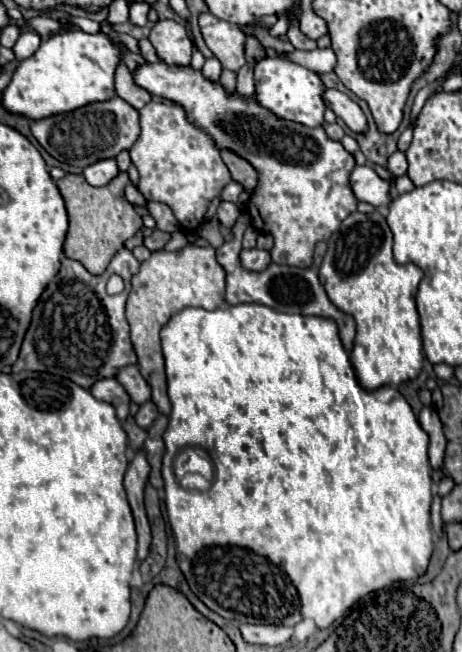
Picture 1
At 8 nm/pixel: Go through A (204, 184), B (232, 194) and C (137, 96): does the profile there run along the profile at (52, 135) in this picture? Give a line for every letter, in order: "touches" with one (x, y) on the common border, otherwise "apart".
A: touches (140, 130)
B: apart
C: touches (127, 102)

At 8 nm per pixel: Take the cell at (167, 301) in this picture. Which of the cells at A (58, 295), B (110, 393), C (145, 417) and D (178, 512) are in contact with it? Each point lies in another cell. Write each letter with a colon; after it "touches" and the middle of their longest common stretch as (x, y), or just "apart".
A: touches (126, 316)
B: apart
C: touches (156, 405)
D: touches (162, 350)

